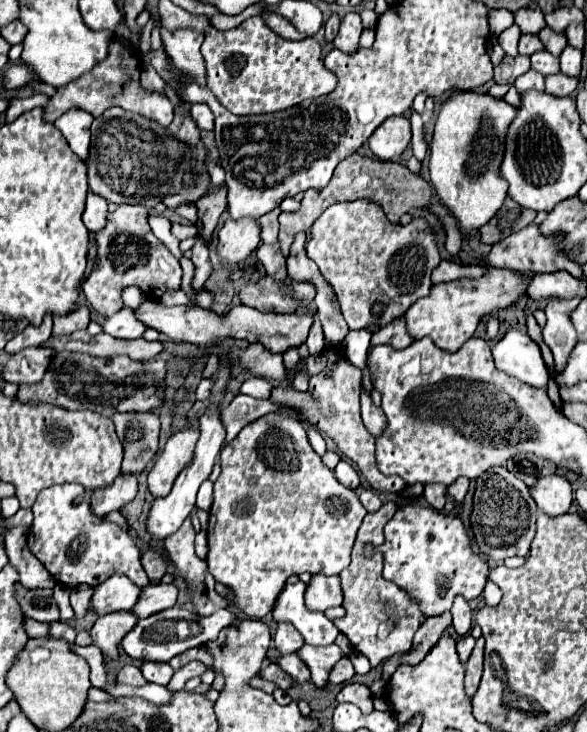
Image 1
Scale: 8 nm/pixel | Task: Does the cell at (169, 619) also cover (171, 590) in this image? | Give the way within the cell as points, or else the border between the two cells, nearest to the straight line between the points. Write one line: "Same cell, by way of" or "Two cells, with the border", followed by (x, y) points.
Two cells, with the border (138, 619), (146, 619), (147, 617), (154, 615), (155, 613), (160, 613), (165, 609), (170, 609), (171, 607), (176, 606)

